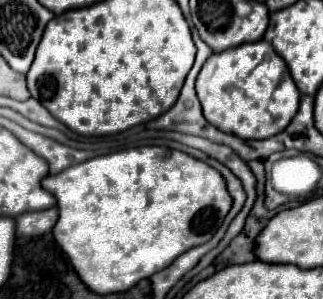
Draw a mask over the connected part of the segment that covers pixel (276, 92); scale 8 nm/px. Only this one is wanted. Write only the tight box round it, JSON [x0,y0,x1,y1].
[196,41,298,139]

